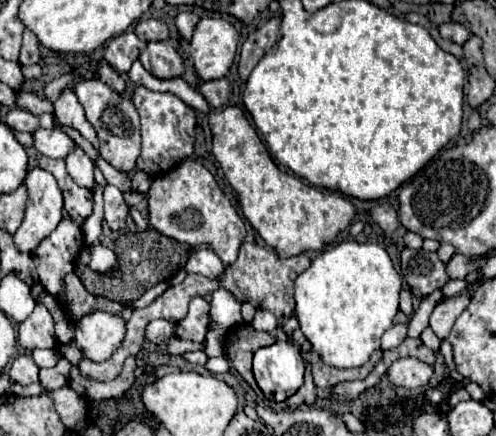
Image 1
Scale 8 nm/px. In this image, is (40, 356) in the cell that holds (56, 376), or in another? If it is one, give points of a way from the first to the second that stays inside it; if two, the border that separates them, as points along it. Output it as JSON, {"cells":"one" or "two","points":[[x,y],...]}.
{"cells":"two","points":[[40,368],[55,367],[55,365],[57,365],[57,363],[59,362],[60,355]]}

